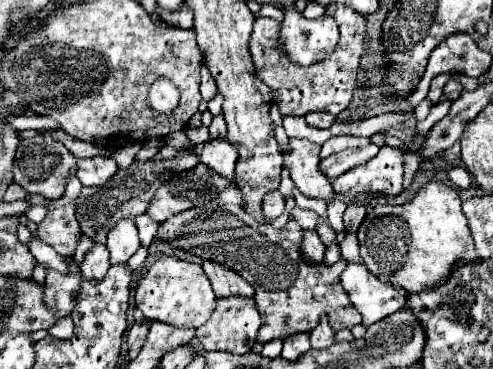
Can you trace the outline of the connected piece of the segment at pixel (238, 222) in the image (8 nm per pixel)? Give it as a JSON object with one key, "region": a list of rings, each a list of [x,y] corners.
{"region":[[[236,186],[226,188],[224,192],[218,194],[218,198],[214,198],[212,202],[208,202],[204,206],[184,210],[184,212],[168,218],[166,222],[160,224],[160,230],[158,230],[158,238],[170,240],[176,248],[190,250],[192,254],[200,256],[202,260],[214,260],[214,262],[226,264],[252,284],[252,288],[256,290],[254,300],[256,300],[258,312],[262,316],[262,326],[258,330],[256,340],[262,344],[276,340],[276,338],[284,340],[296,332],[310,332],[320,324],[320,318],[328,318],[330,326],[336,332],[342,328],[352,328],[354,324],[360,324],[360,314],[352,306],[348,294],[344,292],[344,288],[340,284],[340,274],[342,274],[342,268],[346,266],[346,262],[340,260],[332,266],[306,262],[300,254],[302,234],[304,232],[298,226],[298,222],[294,222],[294,218],[288,218],[284,228],[274,228],[270,220],[264,220],[264,222],[254,220],[254,216],[248,214],[246,208],[242,206],[242,192],[236,190]]]}

